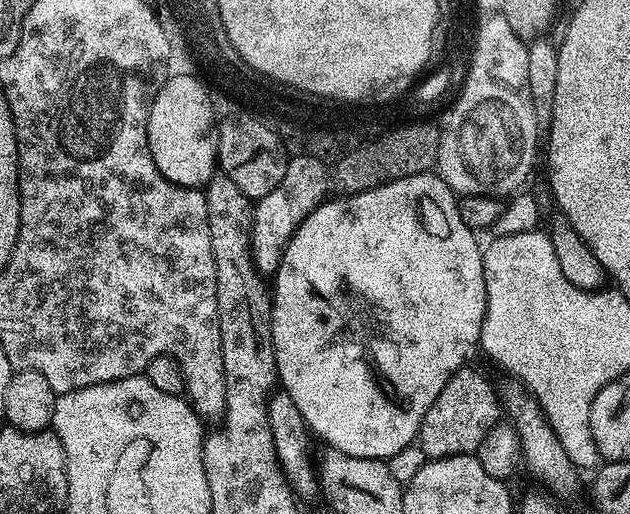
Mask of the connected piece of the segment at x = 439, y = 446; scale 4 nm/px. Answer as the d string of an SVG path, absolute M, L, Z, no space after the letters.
M467 364L457 370L423 416L418 445L427 459L475 453L483 438L501 421L502 405L495 385L490 384L480 369L472 367Z

